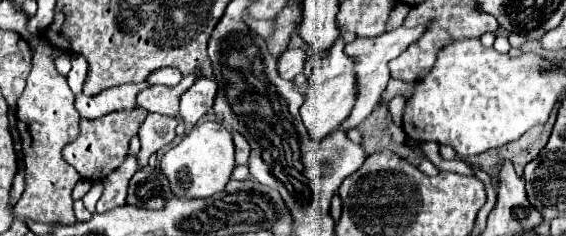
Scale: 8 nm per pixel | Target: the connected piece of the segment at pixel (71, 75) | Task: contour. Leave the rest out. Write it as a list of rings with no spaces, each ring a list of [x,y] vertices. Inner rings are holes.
[[[72,54],[71,55],[71,65],[72,68],[67,75],[67,83],[71,87],[71,91],[78,95],[81,93],[81,85],[87,77],[88,63],[85,63],[85,59],[81,55]]]

